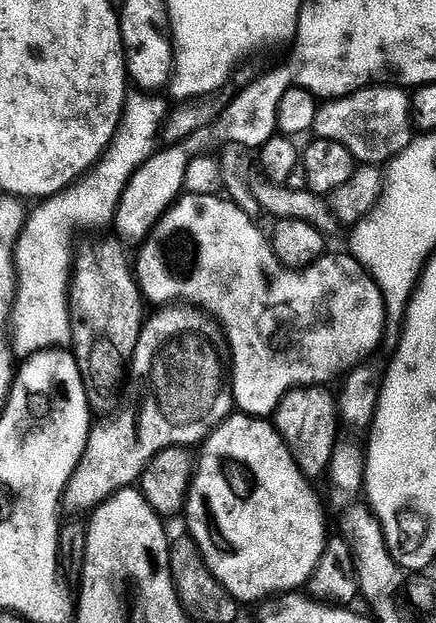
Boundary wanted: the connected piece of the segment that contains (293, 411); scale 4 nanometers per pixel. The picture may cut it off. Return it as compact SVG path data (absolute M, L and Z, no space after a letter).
M303 387L288 394L272 415L272 424L284 439L296 467L307 479L327 476L340 430L335 396L322 387Z

